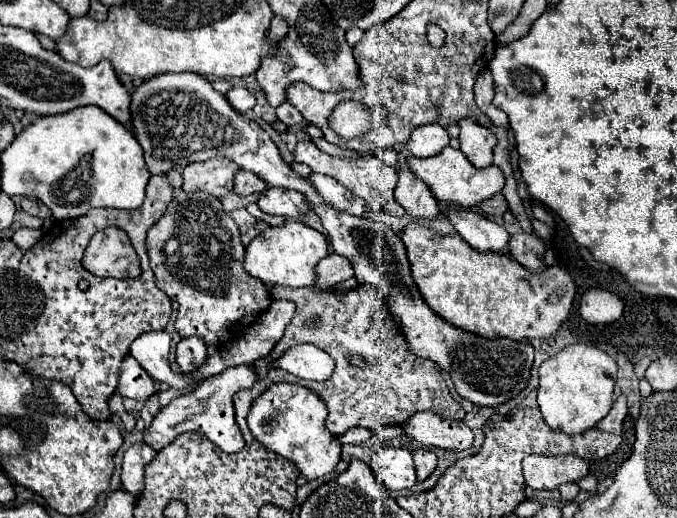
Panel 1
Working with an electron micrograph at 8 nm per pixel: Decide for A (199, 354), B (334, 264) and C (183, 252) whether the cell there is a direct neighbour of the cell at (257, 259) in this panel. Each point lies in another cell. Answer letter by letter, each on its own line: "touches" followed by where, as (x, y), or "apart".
A: apart
B: touches (318, 264)
C: touches (248, 272)

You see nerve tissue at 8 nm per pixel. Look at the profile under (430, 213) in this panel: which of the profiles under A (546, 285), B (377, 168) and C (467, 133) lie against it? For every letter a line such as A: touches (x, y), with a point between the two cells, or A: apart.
A: touches (418, 220)
B: touches (396, 200)
C: apart

